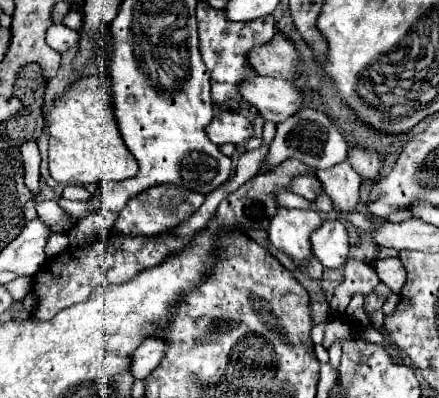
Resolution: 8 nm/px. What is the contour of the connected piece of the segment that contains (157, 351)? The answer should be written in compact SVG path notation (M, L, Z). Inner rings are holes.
M148 338L146 342L142 342L140 348L134 350L132 354L134 378L146 378L164 358L166 350L168 350L168 342L164 342L164 338Z

